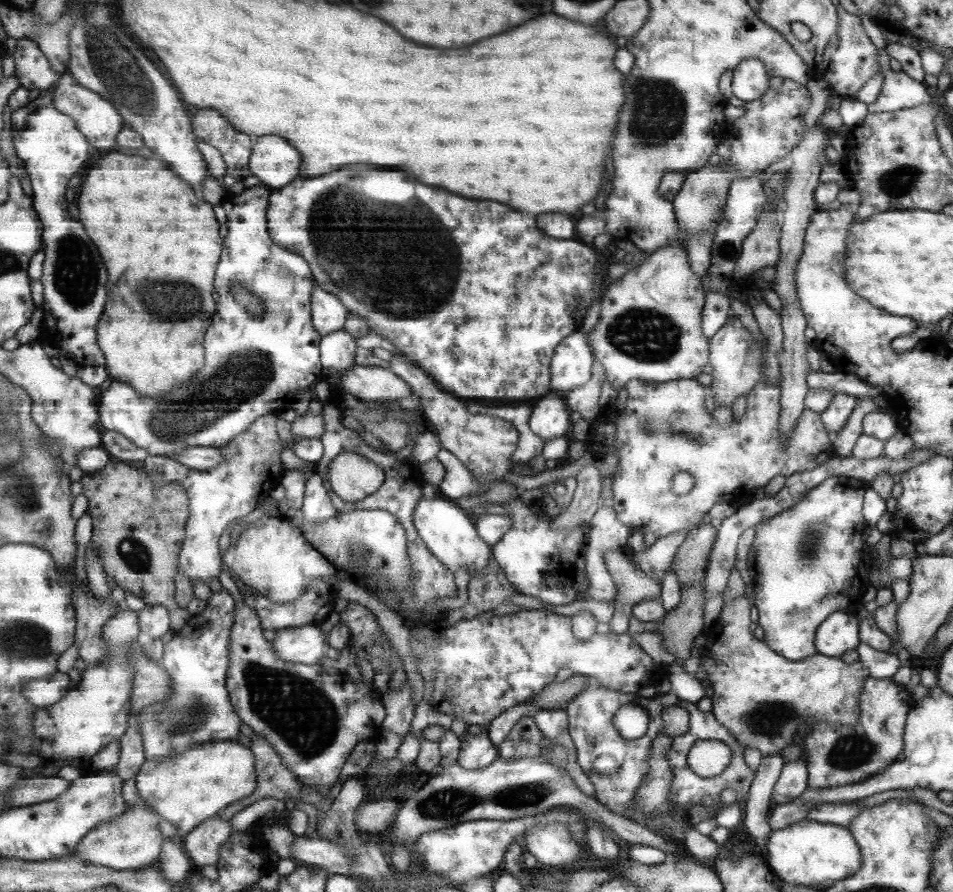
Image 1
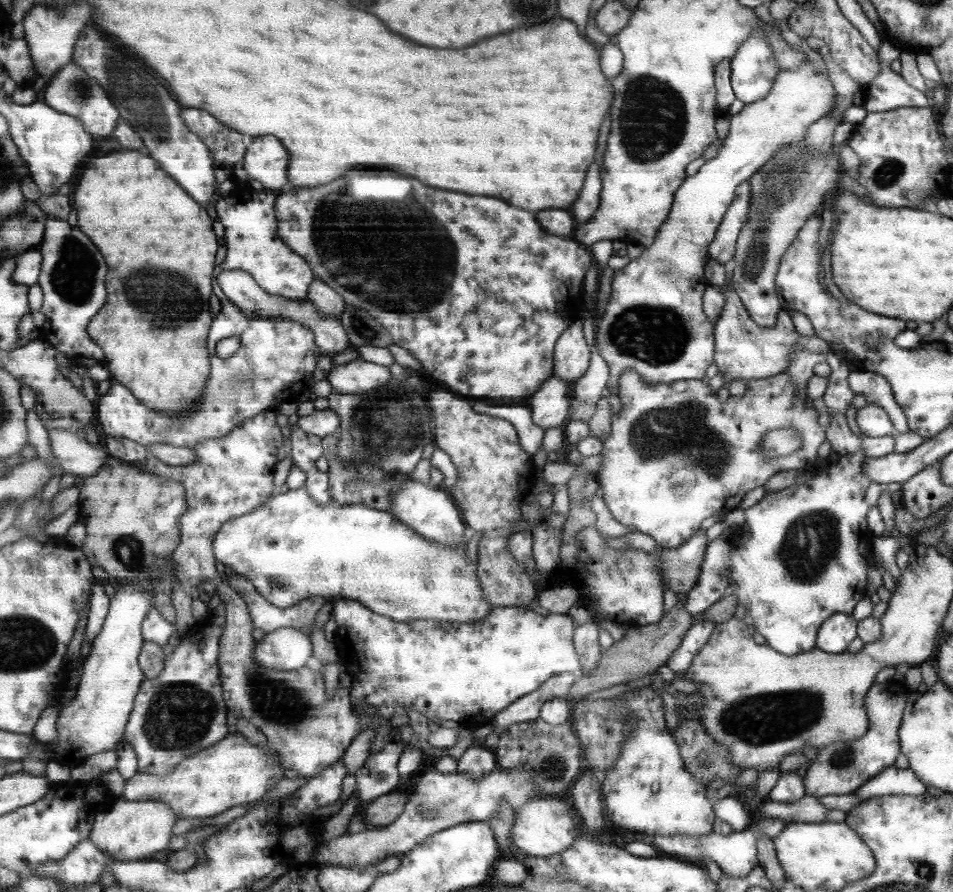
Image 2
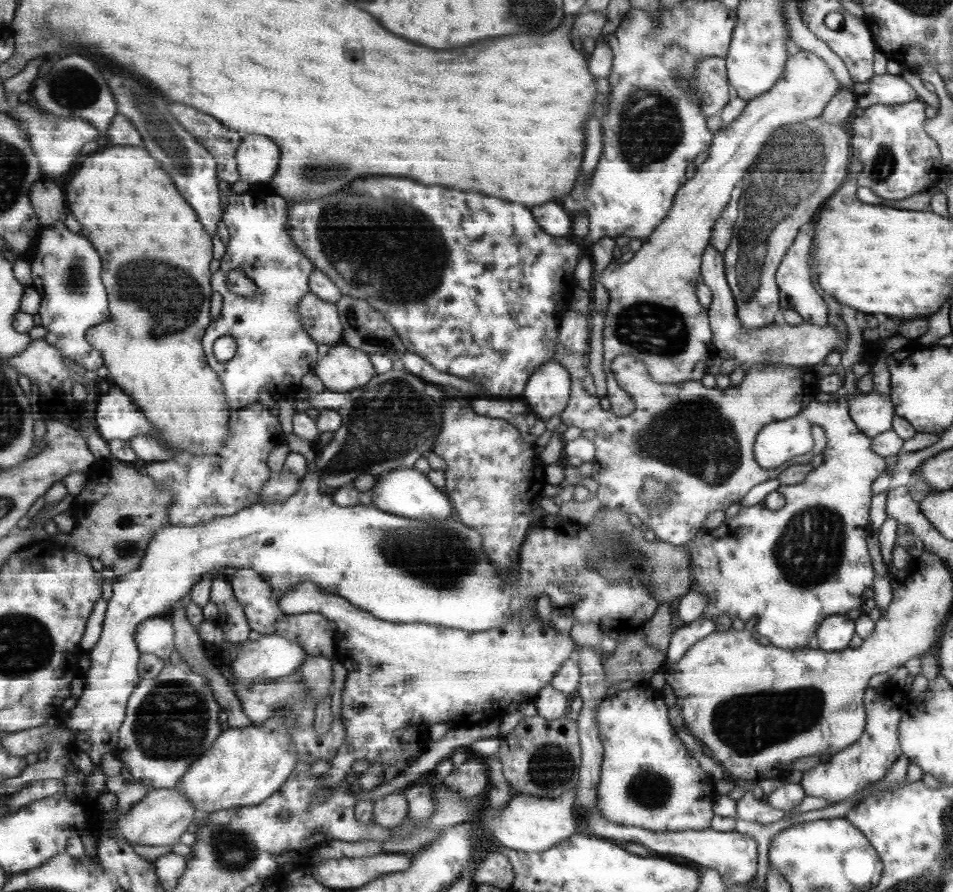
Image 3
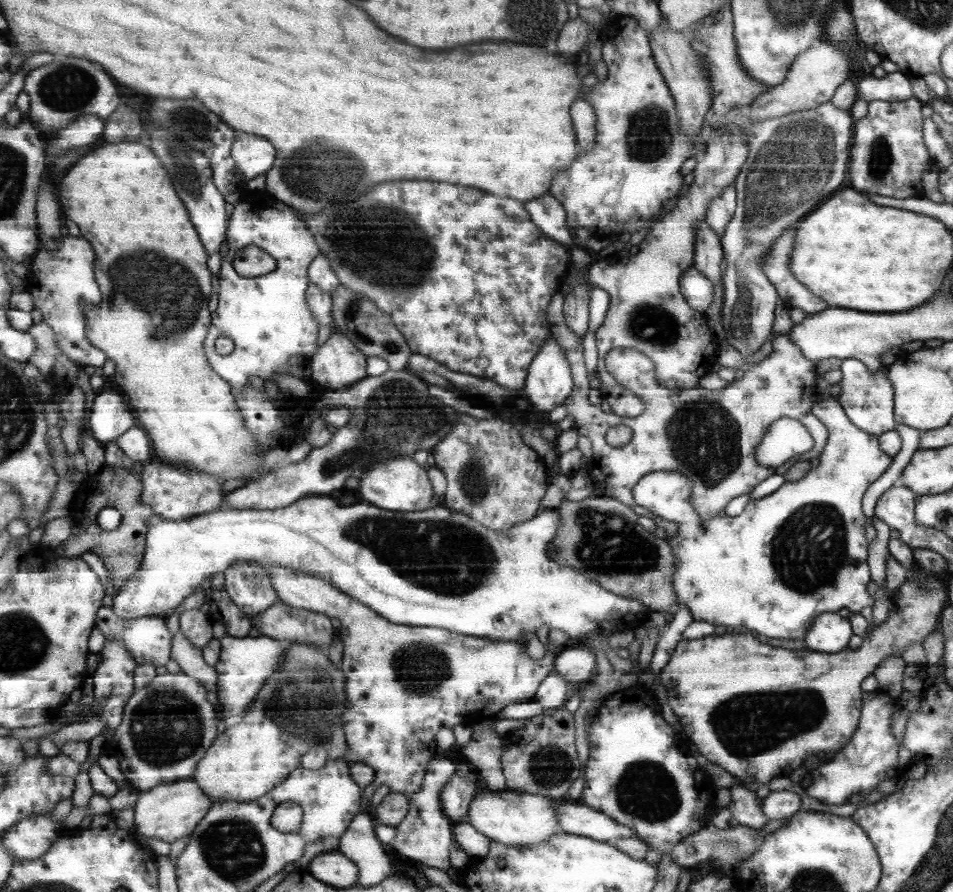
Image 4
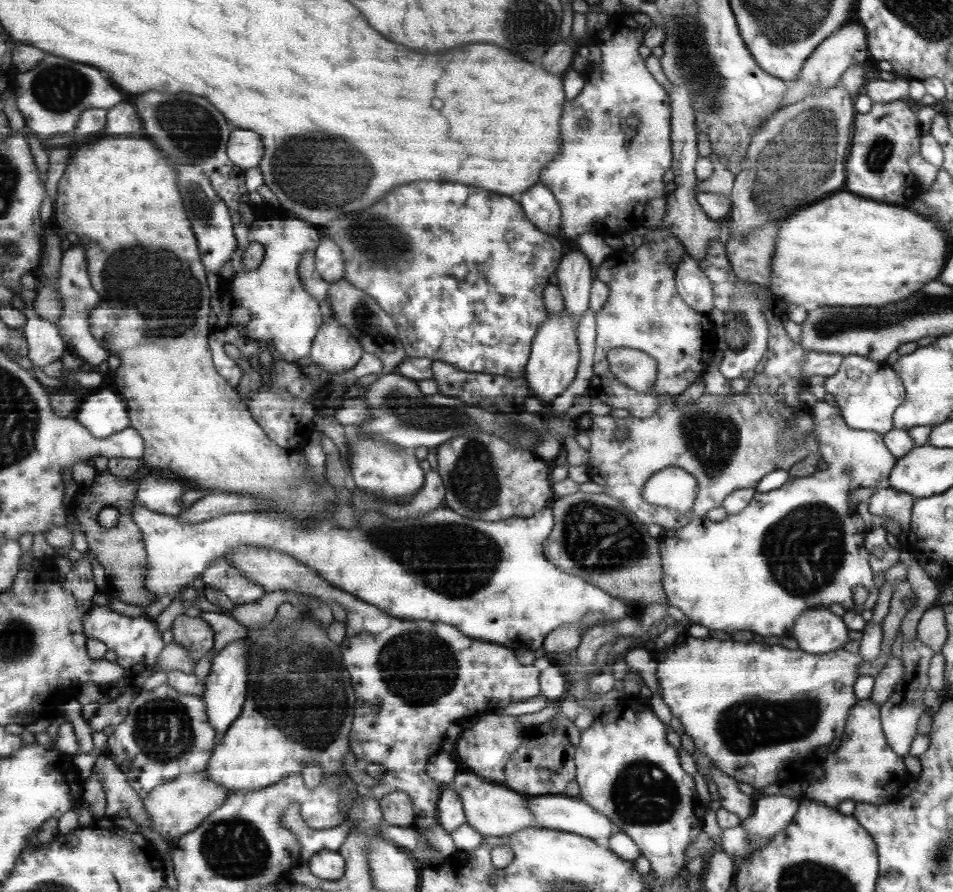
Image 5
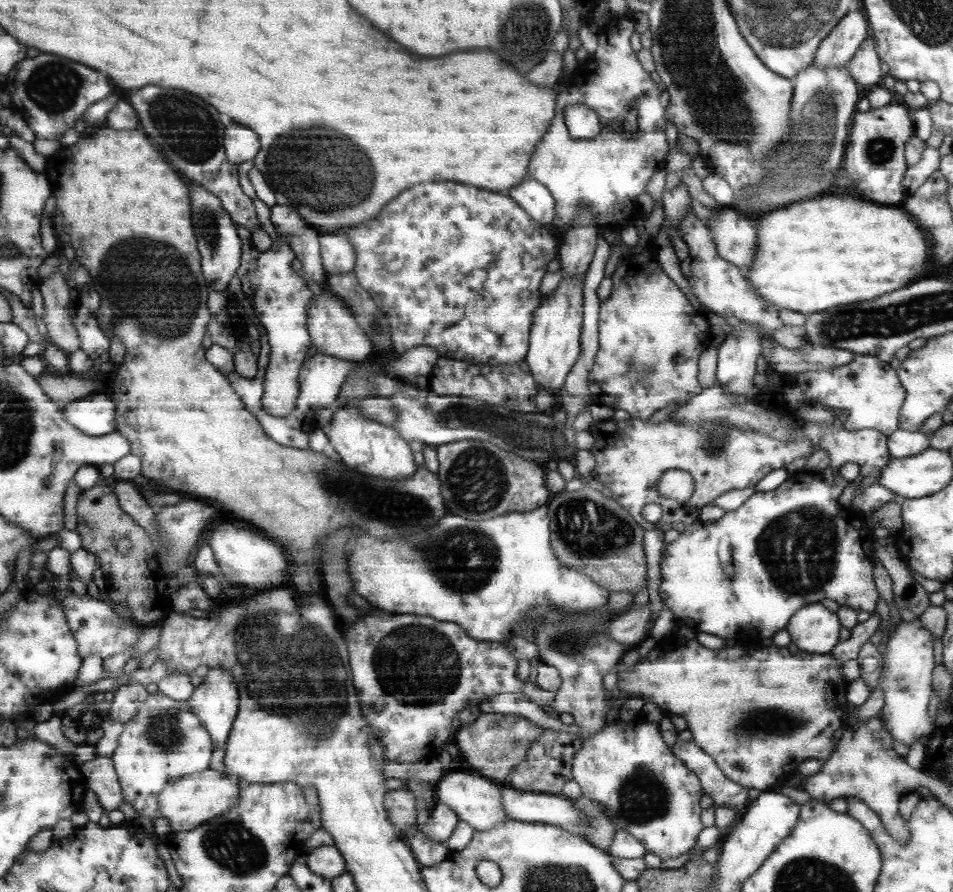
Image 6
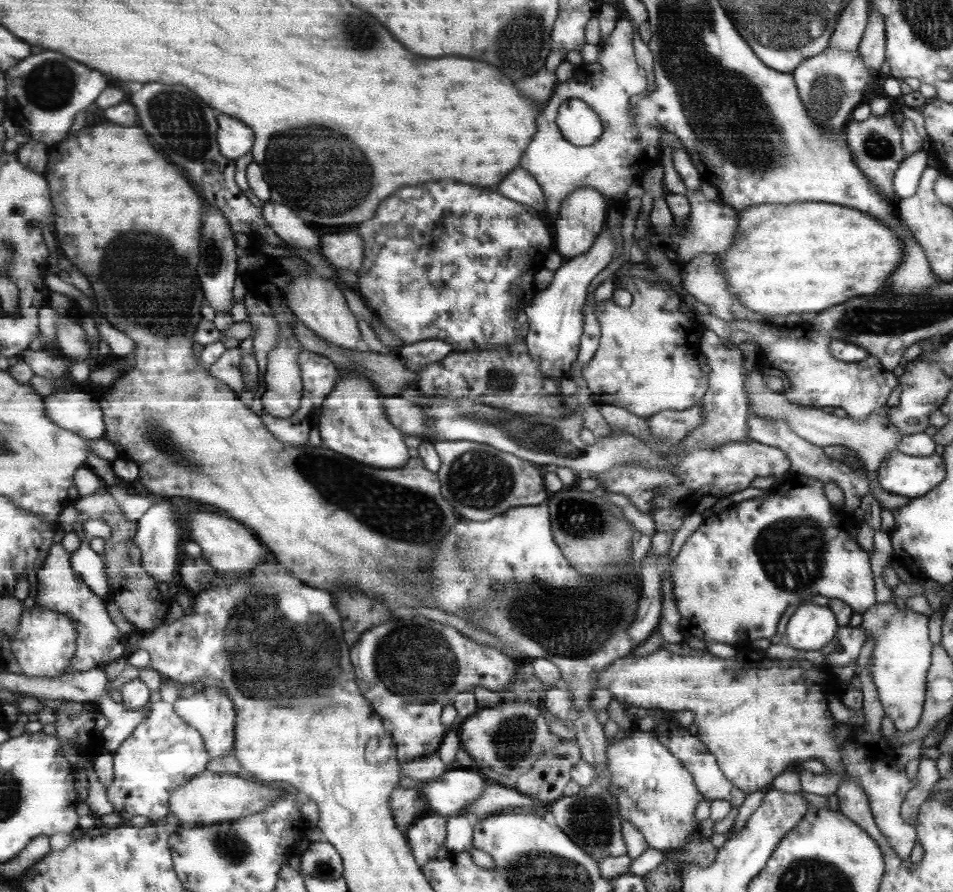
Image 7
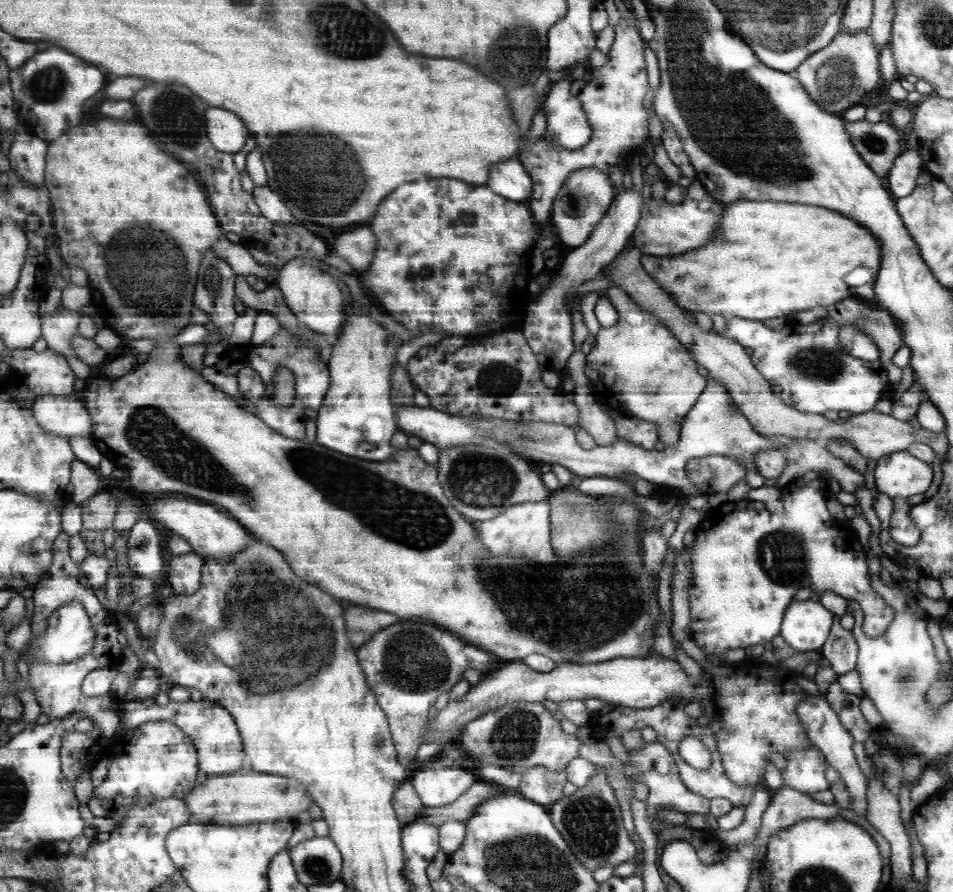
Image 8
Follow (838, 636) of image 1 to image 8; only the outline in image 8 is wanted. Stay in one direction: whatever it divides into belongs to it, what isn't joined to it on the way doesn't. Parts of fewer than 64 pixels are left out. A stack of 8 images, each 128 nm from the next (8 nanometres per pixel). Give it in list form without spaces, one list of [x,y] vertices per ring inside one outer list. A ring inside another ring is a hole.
[[[793,600],[785,612],[781,636],[796,651],[819,652],[825,646],[832,624],[834,614],[820,600]]]

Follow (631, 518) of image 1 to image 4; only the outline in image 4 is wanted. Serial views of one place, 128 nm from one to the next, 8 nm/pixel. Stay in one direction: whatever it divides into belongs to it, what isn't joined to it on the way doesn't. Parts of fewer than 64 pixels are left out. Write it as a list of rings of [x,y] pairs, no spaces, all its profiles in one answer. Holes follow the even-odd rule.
[[[564,294],[554,295],[548,306],[548,319],[552,324],[552,334],[554,339],[560,341],[562,348],[565,349],[565,355],[569,357],[573,371],[573,394],[565,400],[568,414],[574,417],[574,428],[582,435],[587,436],[592,443],[592,458],[587,462],[589,477],[592,480],[594,497],[612,498],[618,500],[622,505],[632,508],[637,517],[644,516],[654,519],[656,526],[664,528],[667,538],[678,535],[680,531],[678,524],[668,519],[657,518],[649,512],[647,508],[636,504],[636,498],[633,496],[633,489],[637,487],[644,476],[656,471],[676,471],[688,477],[692,486],[692,495],[690,502],[694,515],[700,520],[714,519],[719,512],[725,510],[730,500],[750,494],[756,486],[759,486],[768,476],[774,474],[772,468],[762,466],[755,457],[756,447],[760,440],[768,432],[770,425],[779,418],[790,417],[799,420],[804,424],[808,432],[813,436],[813,447],[805,453],[804,456],[798,456],[796,460],[808,460],[819,458],[822,451],[825,450],[829,438],[829,431],[825,424],[813,413],[814,401],[812,397],[819,394],[815,377],[817,375],[817,362],[808,360],[801,351],[801,348],[790,340],[788,334],[779,334],[774,340],[773,351],[762,361],[756,364],[752,369],[745,372],[742,379],[735,379],[727,384],[723,389],[709,390],[699,386],[698,388],[689,388],[684,391],[672,391],[662,387],[657,379],[657,373],[653,365],[653,360],[643,352],[636,349],[617,348],[610,350],[605,356],[605,364],[608,371],[613,375],[614,381],[622,384],[624,388],[629,388],[632,392],[643,394],[642,400],[646,401],[646,410],[640,416],[621,417],[617,413],[606,413],[598,406],[591,405],[588,401],[589,372],[585,367],[583,337],[577,335],[569,329],[563,313]],[[616,424],[626,424],[632,428],[632,440],[628,446],[622,448],[612,448],[606,442],[606,432],[616,426]]]

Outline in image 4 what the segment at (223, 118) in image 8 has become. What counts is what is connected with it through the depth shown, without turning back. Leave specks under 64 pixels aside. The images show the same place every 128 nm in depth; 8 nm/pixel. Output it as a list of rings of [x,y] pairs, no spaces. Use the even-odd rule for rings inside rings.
[[[237,132],[236,142],[233,144],[232,157],[237,161],[237,168],[245,177],[243,186],[249,180],[265,174],[273,166],[274,159],[277,158],[277,150],[264,140],[264,137],[252,134]]]

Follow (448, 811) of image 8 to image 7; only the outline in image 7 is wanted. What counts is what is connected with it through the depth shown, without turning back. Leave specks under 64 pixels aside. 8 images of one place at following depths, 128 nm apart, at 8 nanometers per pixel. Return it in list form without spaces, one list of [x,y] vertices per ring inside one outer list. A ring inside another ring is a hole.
[[[500,784],[486,786],[481,795],[478,795],[477,799],[474,799],[473,803],[469,804],[469,812],[472,812],[473,816],[477,816],[478,820],[481,820],[509,808],[522,807],[529,808],[539,815],[546,815],[549,812],[549,807],[548,810],[542,810],[544,808],[542,802],[530,800],[528,796],[522,796],[516,790],[504,788]]]

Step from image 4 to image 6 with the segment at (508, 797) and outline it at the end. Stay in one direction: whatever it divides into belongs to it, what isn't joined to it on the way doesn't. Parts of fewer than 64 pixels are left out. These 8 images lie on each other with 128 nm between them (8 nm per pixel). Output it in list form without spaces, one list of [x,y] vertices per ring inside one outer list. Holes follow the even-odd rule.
[[[454,770],[454,772],[444,774],[434,787],[436,787],[436,802],[448,804],[460,820],[470,824],[476,831],[490,830],[497,824],[504,823],[506,819],[510,819],[506,816],[505,809],[501,807],[502,790],[498,790],[496,784],[492,784],[490,780],[482,776],[472,776],[472,774]]]

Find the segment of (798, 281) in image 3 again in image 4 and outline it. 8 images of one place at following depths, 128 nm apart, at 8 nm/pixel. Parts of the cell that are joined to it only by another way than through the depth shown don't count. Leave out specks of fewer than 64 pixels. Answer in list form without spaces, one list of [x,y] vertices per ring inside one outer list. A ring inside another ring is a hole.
[[[795,227],[784,230],[780,238],[773,244],[768,255],[761,260],[761,268],[776,286],[778,294],[789,308],[801,308],[807,317],[828,308],[828,304],[814,294],[800,282],[795,280],[789,269],[792,245],[795,239]]]

